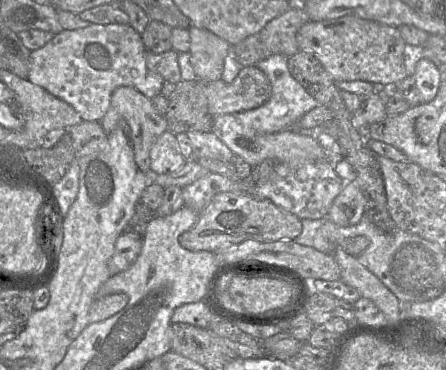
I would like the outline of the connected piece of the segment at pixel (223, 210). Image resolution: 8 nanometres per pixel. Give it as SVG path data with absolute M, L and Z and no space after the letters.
M223 192L211 199L199 214L195 225L179 236L179 243L190 251L217 252L223 247L249 240L261 243L294 240L302 229L300 218L269 199L259 199L249 193Z

